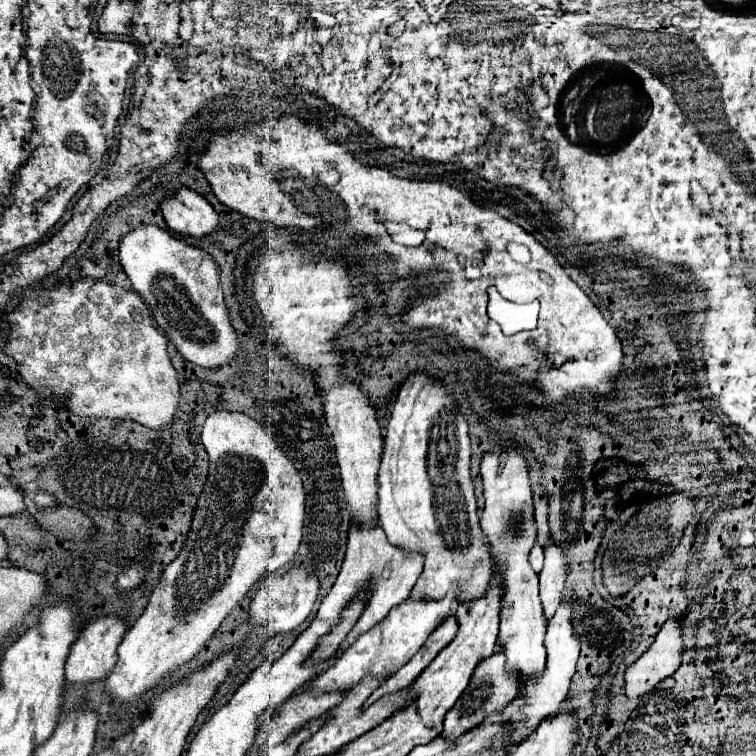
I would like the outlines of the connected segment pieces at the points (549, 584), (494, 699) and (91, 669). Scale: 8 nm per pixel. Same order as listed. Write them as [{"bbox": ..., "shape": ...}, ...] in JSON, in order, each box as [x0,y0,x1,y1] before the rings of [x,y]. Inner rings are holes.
[{"bbox":[540,540,566,620],"shape":[[[552,540],[546,542],[544,556],[546,556],[544,568],[540,572],[540,600],[544,608],[544,618],[550,620],[552,614],[556,614],[562,600],[564,578],[566,578],[566,556]]]},{"bbox":[450,652,518,734],"shape":[[[496,652],[492,654],[492,658],[486,658],[484,662],[480,662],[480,666],[476,666],[474,674],[472,674],[472,682],[468,686],[468,690],[464,690],[462,698],[466,698],[466,706],[464,700],[460,700],[450,714],[460,714],[460,734],[466,734],[472,726],[480,724],[486,716],[490,716],[492,712],[504,708],[508,702],[512,702],[512,698],[516,698],[518,690],[518,678],[514,672],[508,672],[504,668],[504,654]]]},{"bbox":[66,616,126,688],"shape":[[[104,616],[90,622],[70,648],[70,656],[66,660],[66,684],[74,688],[74,686],[88,686],[92,682],[104,680],[116,664],[116,648],[122,642],[124,632],[126,632],[126,624],[122,618],[116,616]]]}]

